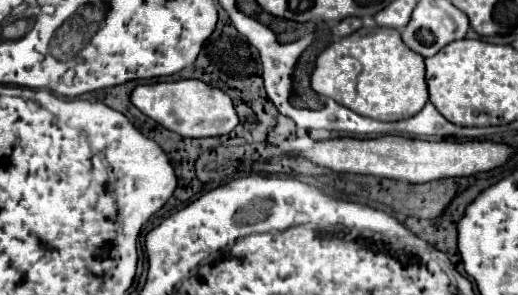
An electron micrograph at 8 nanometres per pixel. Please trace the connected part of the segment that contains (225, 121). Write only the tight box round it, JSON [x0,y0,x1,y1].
[130,79,238,137]

